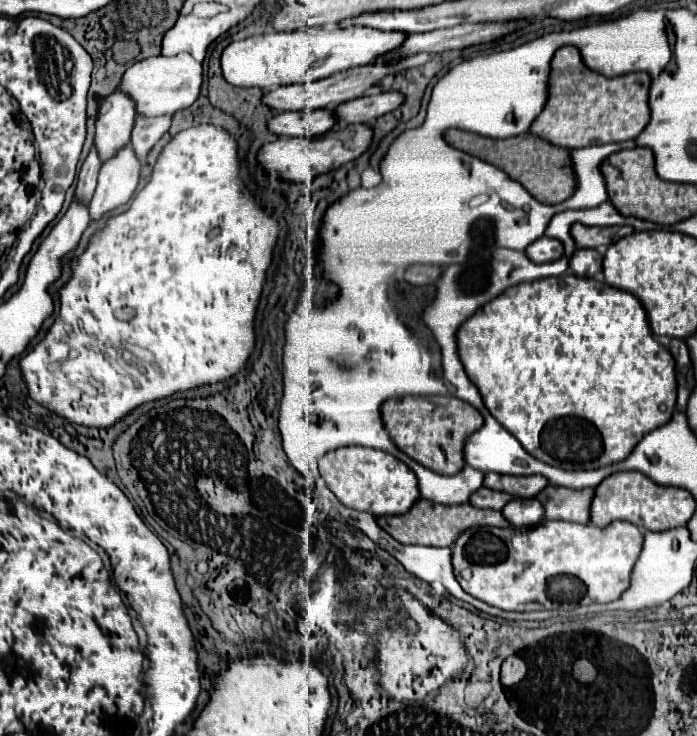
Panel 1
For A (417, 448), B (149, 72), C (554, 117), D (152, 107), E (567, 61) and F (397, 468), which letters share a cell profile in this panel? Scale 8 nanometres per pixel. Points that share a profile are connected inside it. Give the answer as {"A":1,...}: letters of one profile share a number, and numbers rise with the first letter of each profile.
{"A":1,"B":2,"C":3,"D":2,"E":3,"F":4}

